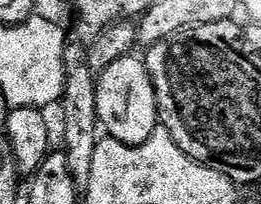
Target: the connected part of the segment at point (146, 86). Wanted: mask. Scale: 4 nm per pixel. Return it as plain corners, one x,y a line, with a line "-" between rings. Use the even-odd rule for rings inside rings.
130,54
118,59
99,73
94,89
99,123
111,139
128,146
142,145
157,128
158,108
154,84
141,59
136,60

